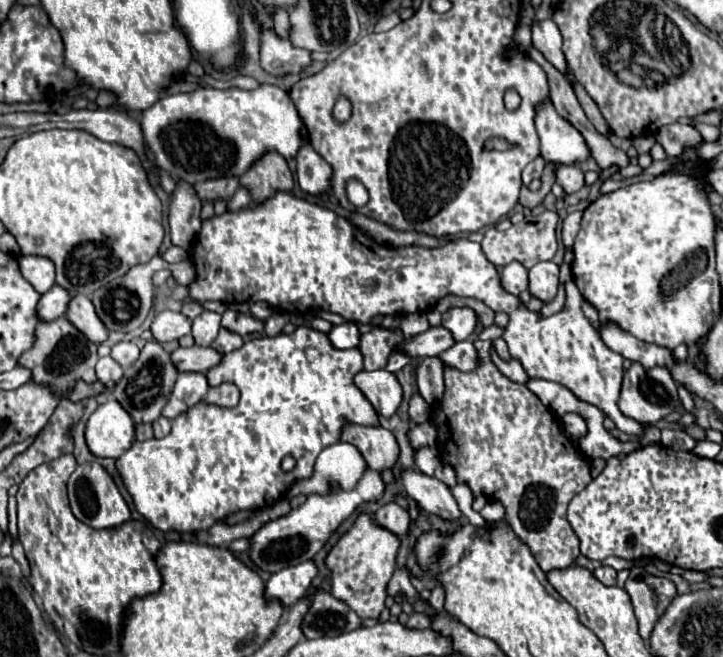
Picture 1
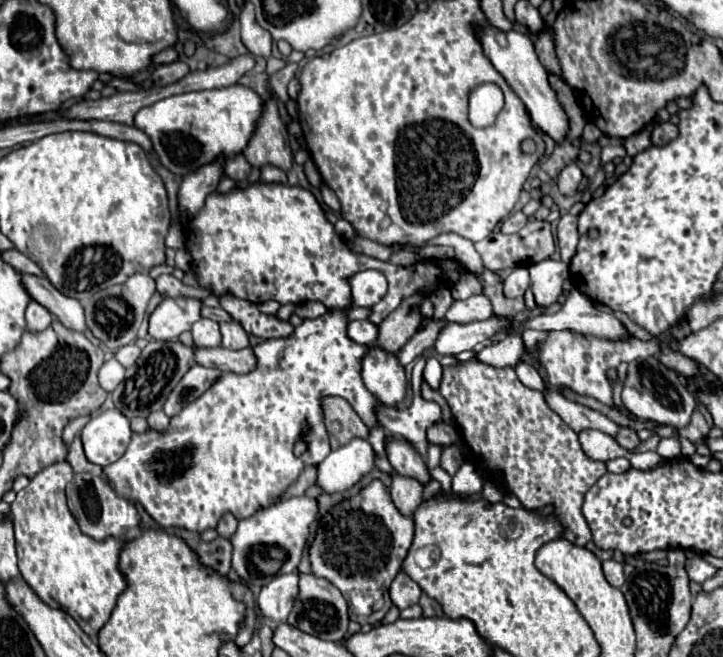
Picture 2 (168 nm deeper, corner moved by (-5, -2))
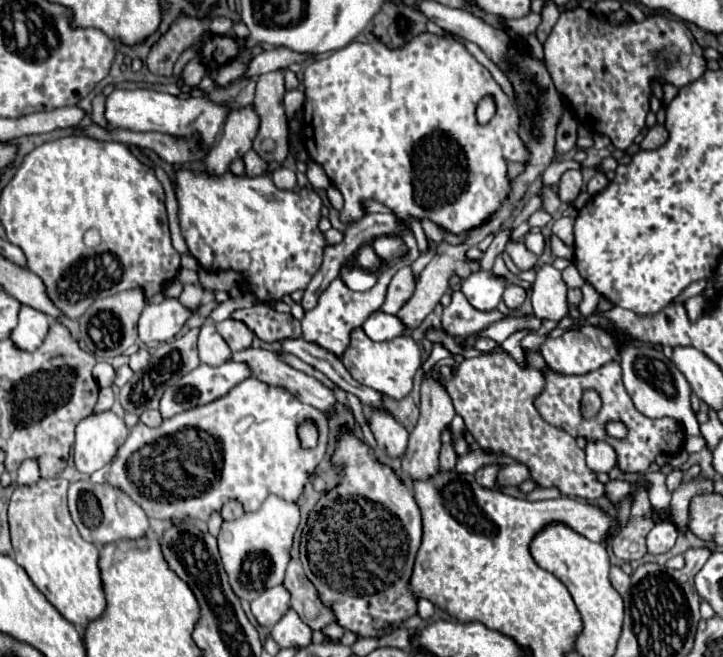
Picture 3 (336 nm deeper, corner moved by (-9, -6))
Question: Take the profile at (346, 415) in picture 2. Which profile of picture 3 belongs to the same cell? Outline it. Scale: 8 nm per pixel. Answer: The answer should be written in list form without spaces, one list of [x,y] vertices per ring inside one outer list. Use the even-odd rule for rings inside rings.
[[[248,347],[248,349],[244,349],[244,351],[234,353],[234,355],[232,355],[232,361],[246,363],[246,365],[250,367],[252,377],[256,377],[256,379],[260,379],[260,381],[264,381],[264,383],[268,383],[268,385],[272,385],[272,387],[276,385],[276,387],[284,387],[284,389],[288,389],[288,391],[290,391],[292,395],[296,395],[302,403],[312,405],[312,407],[324,411],[326,415],[332,415],[332,413],[334,413],[334,407],[336,407],[336,395],[334,395],[334,391],[330,391],[328,387],[324,387],[324,385],[322,385],[320,381],[316,381],[314,377],[308,377],[306,373],[292,369],[290,365],[286,365],[284,361],[280,361],[276,353],[266,351],[266,349],[254,349],[254,347]]]

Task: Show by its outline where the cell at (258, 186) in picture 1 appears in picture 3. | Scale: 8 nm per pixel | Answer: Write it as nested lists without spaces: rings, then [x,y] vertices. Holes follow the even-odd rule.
[[[272,71],[258,77],[254,109],[260,117],[260,129],[256,133],[256,141],[252,141],[252,149],[264,161],[284,163],[288,157],[288,121],[282,107],[284,97],[284,73]]]

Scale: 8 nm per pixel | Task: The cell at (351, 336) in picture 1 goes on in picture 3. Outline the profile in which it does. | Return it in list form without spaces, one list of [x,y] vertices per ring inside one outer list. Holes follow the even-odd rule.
[[[376,311],[372,313],[364,325],[362,325],[364,333],[372,339],[372,341],[388,341],[388,339],[394,339],[398,335],[404,333],[404,325],[398,317],[394,315],[386,315],[382,311]]]

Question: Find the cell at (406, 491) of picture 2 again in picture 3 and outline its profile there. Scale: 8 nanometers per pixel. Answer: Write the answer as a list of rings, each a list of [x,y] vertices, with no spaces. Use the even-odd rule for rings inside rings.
[[[424,375],[422,379],[422,403],[420,403],[420,419],[414,427],[414,431],[410,433],[410,443],[408,443],[408,451],[402,459],[402,475],[400,479],[408,485],[416,483],[416,481],[428,481],[430,477],[434,477],[440,471],[438,465],[438,455],[440,455],[440,433],[452,423],[456,411],[452,407],[452,399],[448,397],[448,393],[444,391],[444,387],[432,379],[432,375]]]

